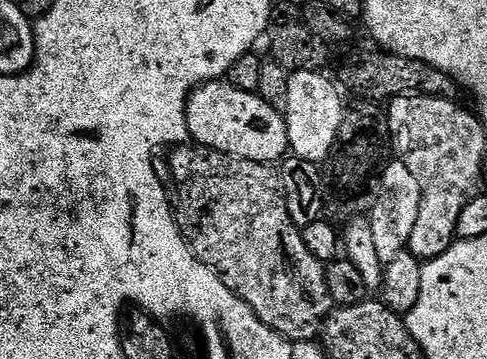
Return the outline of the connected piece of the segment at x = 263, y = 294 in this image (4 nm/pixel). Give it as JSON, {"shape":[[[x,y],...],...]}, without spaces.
{"shape":[[[177,146],[168,153],[169,172],[173,175],[173,180],[177,183],[177,196],[175,192],[175,215],[179,225],[180,235],[185,237],[189,243],[189,249],[199,257],[205,265],[213,268],[219,274],[219,278],[237,297],[251,306],[251,310],[267,327],[273,328],[290,342],[312,341],[320,333],[325,319],[333,312],[335,301],[328,289],[327,278],[325,277],[326,265],[307,250],[303,242],[301,228],[293,223],[293,214],[289,211],[289,199],[285,196],[283,181],[270,165],[251,162],[243,158],[228,156],[222,152],[216,152],[210,148],[200,146]]]}

